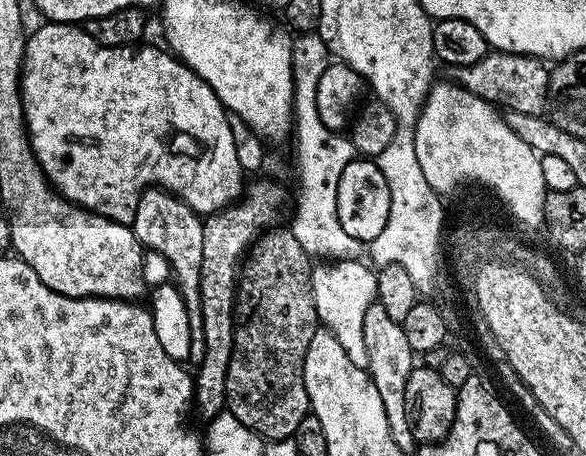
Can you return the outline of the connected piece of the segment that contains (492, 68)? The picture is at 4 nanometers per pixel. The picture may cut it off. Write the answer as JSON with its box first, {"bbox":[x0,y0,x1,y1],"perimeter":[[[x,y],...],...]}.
{"bbox":[454,51,549,117],"perimeter":[[[491,51],[479,63],[458,66],[454,82],[463,89],[479,95],[489,104],[507,111],[519,111],[520,114],[542,117],[548,112],[549,74],[545,63],[529,54],[502,53]]]}

